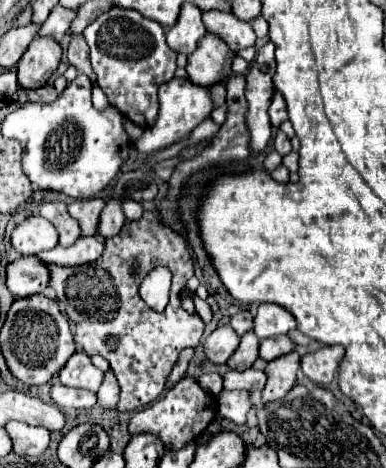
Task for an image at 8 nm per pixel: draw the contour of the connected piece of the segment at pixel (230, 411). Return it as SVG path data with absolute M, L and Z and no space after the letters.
M221 391L217 397L217 411L237 425L247 421L251 407L253 403L249 391Z

